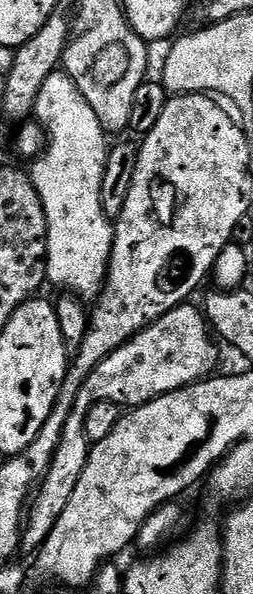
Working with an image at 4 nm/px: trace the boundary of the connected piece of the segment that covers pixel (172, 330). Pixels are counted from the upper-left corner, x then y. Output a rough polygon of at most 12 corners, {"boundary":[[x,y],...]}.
{"boundary":[[176,305],[85,379],[25,513],[37,551],[85,471],[93,403],[144,405],[216,372],[207,318]]}

